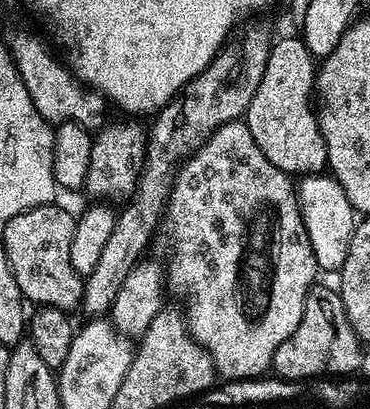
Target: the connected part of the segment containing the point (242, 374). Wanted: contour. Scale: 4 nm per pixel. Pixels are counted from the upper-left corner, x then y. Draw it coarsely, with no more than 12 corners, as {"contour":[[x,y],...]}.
{"contour":[[221,126],[165,209],[165,284],[224,381],[316,283],[297,188]]}

